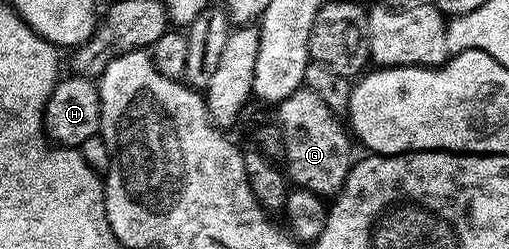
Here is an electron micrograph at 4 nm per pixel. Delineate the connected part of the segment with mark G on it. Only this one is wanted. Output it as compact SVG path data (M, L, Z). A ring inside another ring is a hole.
M304 88L287 96L287 100L280 102L276 110L275 118L285 141L283 162L289 165L287 174L292 185L313 190L322 196L336 195L338 189L345 183L351 165L351 157L349 158L351 138L342 119L333 114L327 108L327 104L323 104L323 100L315 96L315 92Z

